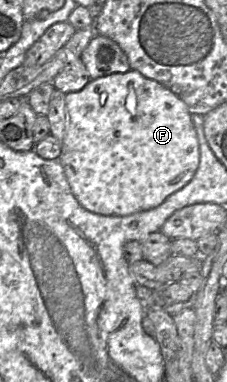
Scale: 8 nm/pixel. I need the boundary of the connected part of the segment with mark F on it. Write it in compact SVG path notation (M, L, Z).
M132 69L125 73L113 73L91 79L80 91L66 93L65 104L67 113L66 129L59 160L73 196L85 210L102 216L128 216L146 211L159 206L168 196L183 188L193 178L199 165L200 153L191 113L187 105L179 97L157 81L146 78L137 70Z

